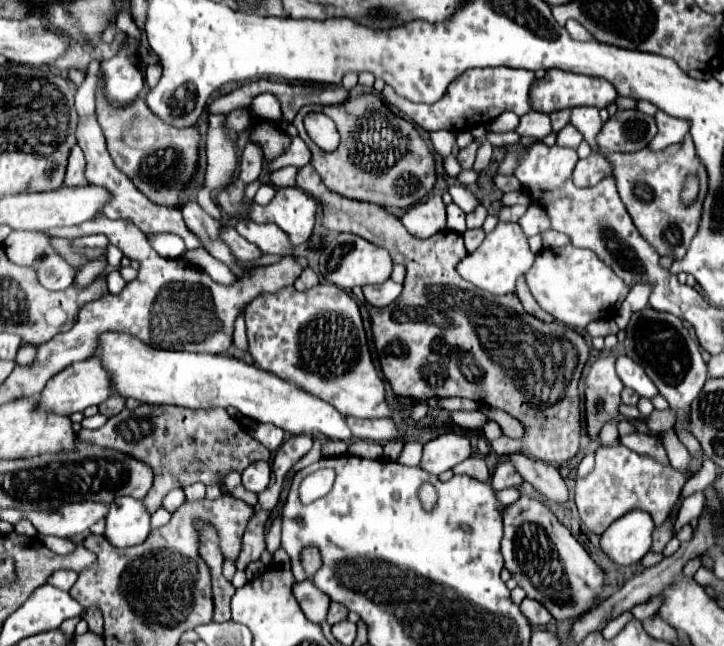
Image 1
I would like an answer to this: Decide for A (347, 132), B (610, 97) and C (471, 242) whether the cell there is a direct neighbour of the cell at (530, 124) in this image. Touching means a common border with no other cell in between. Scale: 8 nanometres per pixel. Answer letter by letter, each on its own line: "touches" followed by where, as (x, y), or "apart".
A: apart
B: touches (540, 111)
C: apart

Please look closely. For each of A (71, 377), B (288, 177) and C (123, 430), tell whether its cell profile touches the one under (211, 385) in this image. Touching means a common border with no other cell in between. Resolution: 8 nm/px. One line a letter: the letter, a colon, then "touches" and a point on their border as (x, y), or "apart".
A: touches (107, 373)
B: apart
C: touches (182, 406)

